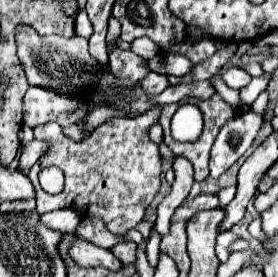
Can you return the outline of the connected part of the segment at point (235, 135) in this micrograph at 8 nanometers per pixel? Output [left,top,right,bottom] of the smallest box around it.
[210,111,262,179]

